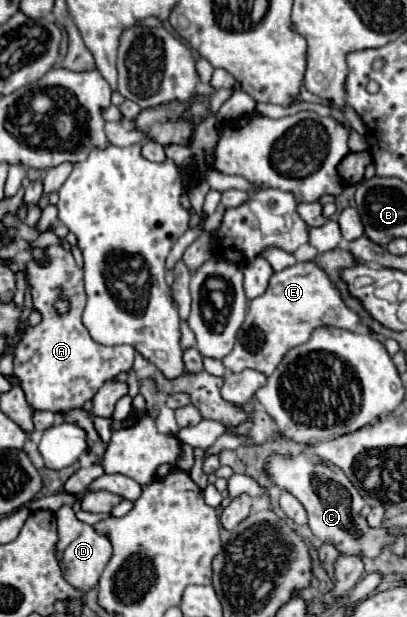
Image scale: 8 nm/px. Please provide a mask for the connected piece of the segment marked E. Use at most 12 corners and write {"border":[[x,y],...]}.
{"border":[[315,262],[275,272],[249,302],[231,372],[269,376],[319,326],[361,316]]}

